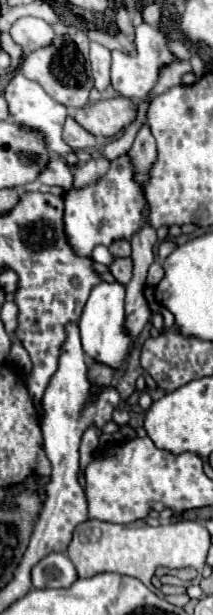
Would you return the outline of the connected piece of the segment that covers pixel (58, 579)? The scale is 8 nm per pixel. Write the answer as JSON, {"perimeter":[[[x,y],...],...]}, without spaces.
{"perimeter":[[[53,552],[33,566],[31,578],[35,588],[67,588],[77,580],[77,570],[63,552]]]}

